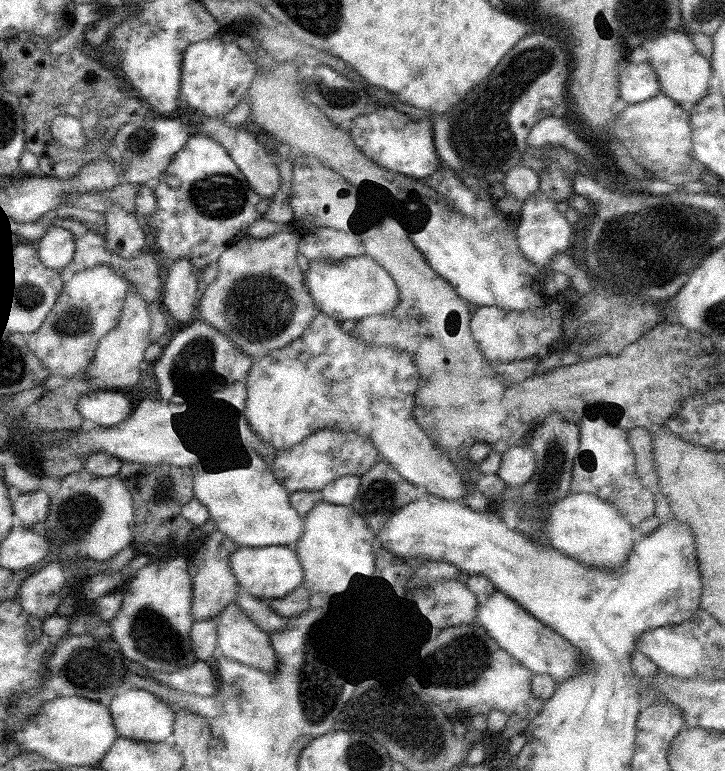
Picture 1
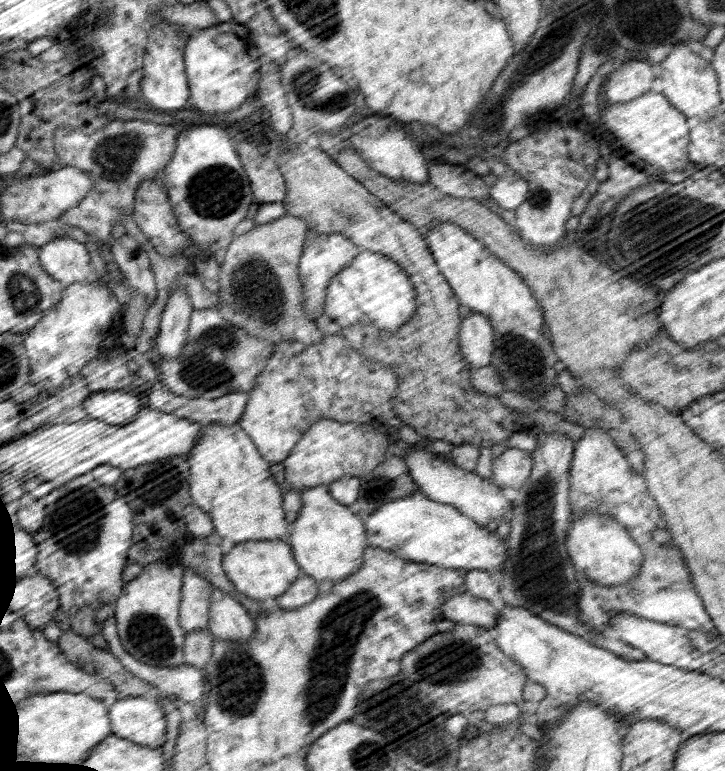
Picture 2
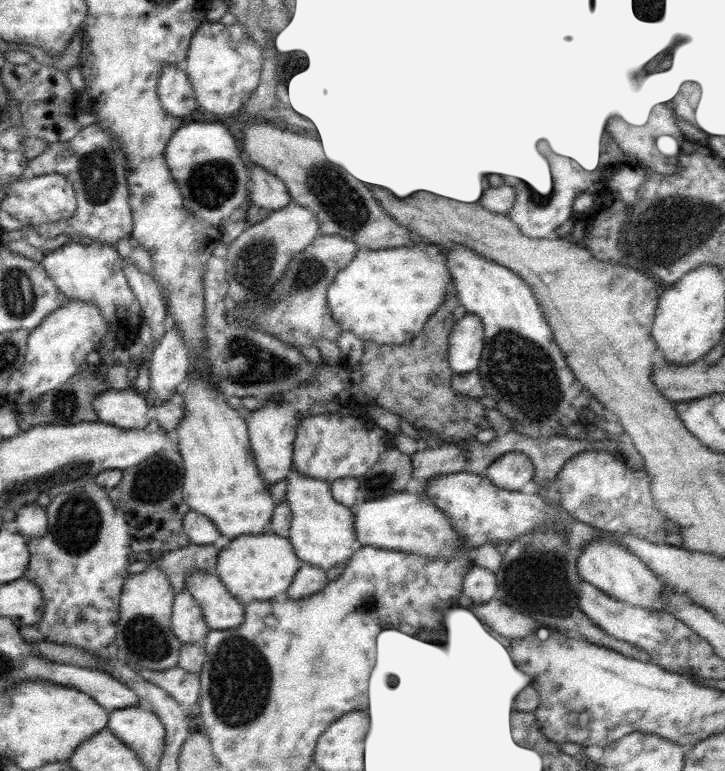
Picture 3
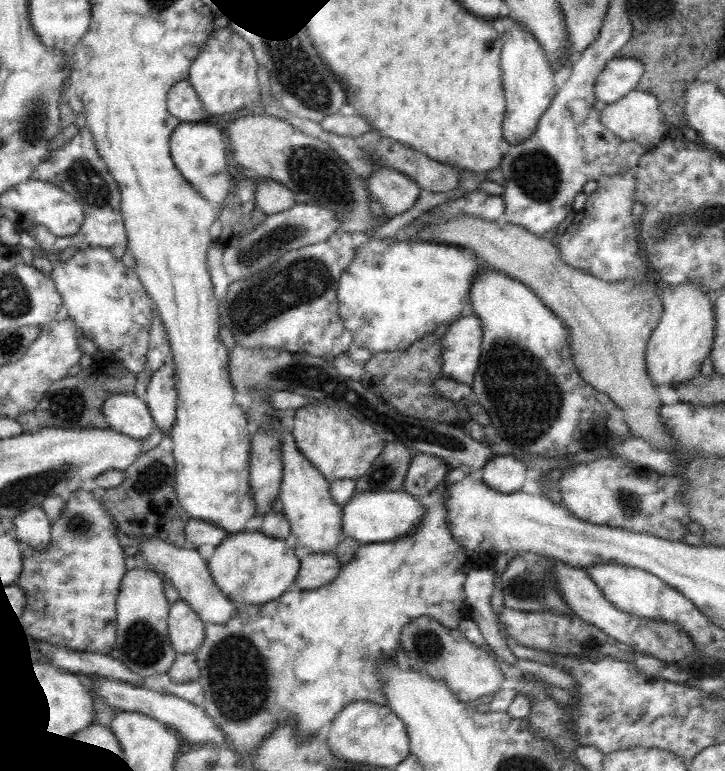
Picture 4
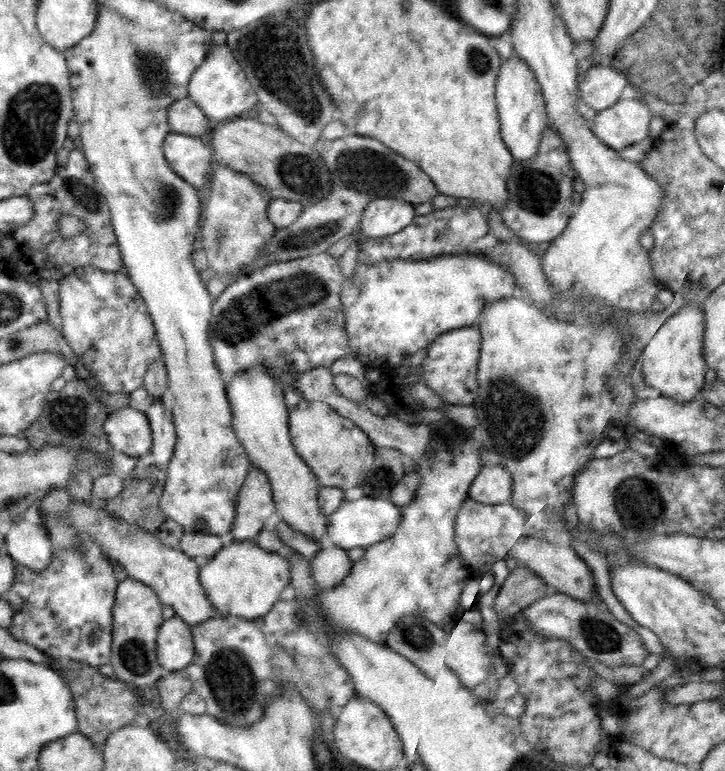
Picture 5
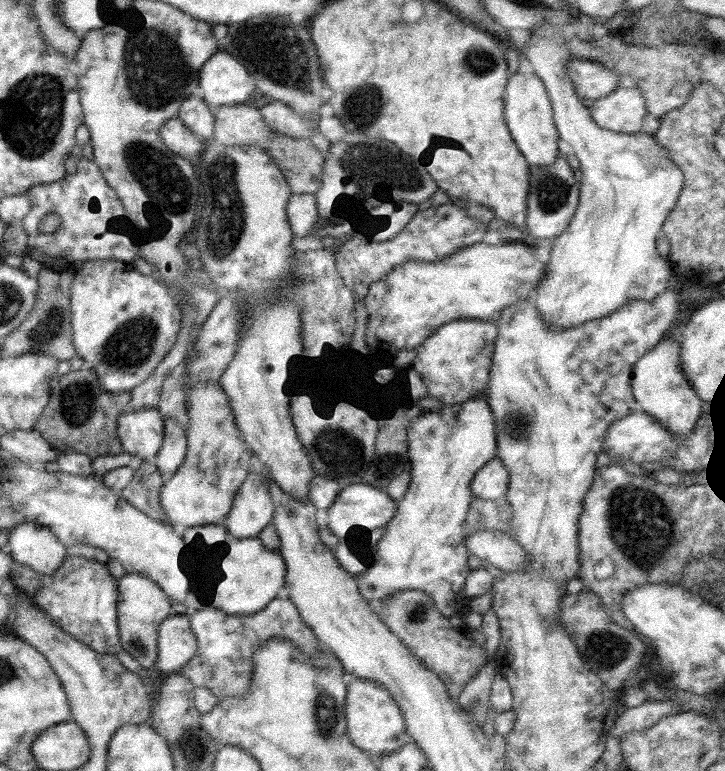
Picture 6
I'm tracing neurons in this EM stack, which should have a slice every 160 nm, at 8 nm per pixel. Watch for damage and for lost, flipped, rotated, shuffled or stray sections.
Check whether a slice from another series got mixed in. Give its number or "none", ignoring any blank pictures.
none

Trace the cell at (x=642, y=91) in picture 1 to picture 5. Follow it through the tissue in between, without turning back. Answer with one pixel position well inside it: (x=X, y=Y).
(x=599, y=87)

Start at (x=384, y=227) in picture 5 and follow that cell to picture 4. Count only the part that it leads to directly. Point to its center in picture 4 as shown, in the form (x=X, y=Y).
(x=395, y=194)

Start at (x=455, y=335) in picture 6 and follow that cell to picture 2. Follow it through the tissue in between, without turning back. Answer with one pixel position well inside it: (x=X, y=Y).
(x=475, y=336)

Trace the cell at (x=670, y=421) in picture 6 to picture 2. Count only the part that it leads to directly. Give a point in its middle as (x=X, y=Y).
(x=705, y=303)

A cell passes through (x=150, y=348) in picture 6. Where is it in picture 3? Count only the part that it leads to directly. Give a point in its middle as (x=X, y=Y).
(x=92, y=273)

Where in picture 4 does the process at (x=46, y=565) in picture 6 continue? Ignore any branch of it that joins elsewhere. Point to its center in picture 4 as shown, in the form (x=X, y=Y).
(x=32, y=528)

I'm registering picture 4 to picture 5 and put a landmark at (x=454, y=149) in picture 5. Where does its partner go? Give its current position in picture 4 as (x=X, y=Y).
(x=459, y=140)

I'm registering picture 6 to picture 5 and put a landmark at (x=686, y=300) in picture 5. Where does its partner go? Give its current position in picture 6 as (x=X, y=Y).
(x=681, y=309)

